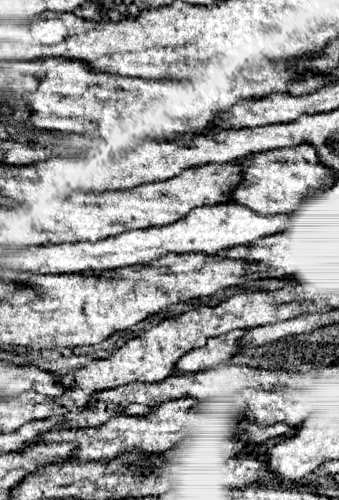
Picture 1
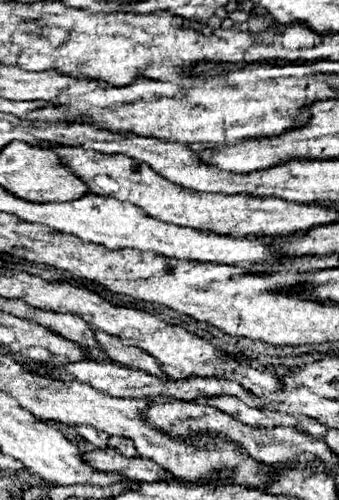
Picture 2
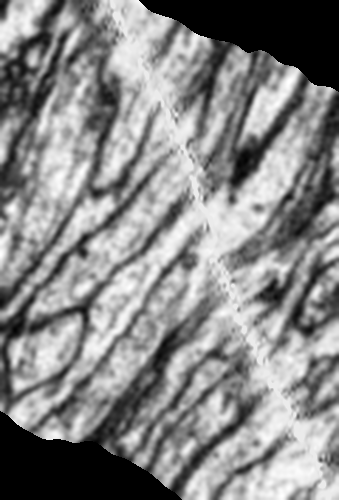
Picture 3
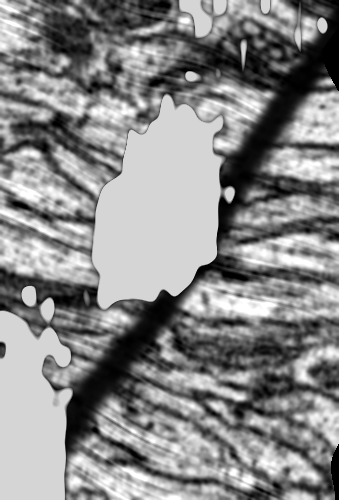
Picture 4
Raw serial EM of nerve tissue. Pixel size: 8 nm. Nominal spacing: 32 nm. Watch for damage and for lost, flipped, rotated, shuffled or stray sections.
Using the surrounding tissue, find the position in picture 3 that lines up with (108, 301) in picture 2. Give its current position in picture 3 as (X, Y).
(192, 331)

